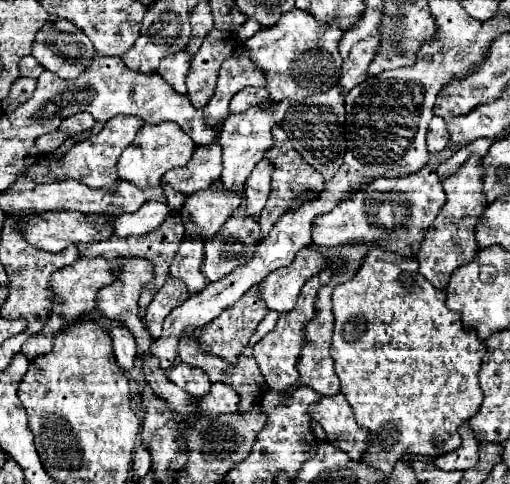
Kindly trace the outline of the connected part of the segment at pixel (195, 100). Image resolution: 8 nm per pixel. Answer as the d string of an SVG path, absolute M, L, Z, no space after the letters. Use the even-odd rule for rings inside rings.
M213 29L202 41L186 77L186 95L192 101L192 105L196 105L196 109L202 109L212 99L218 71L222 63L232 55L234 47L235 34L217 29Z

